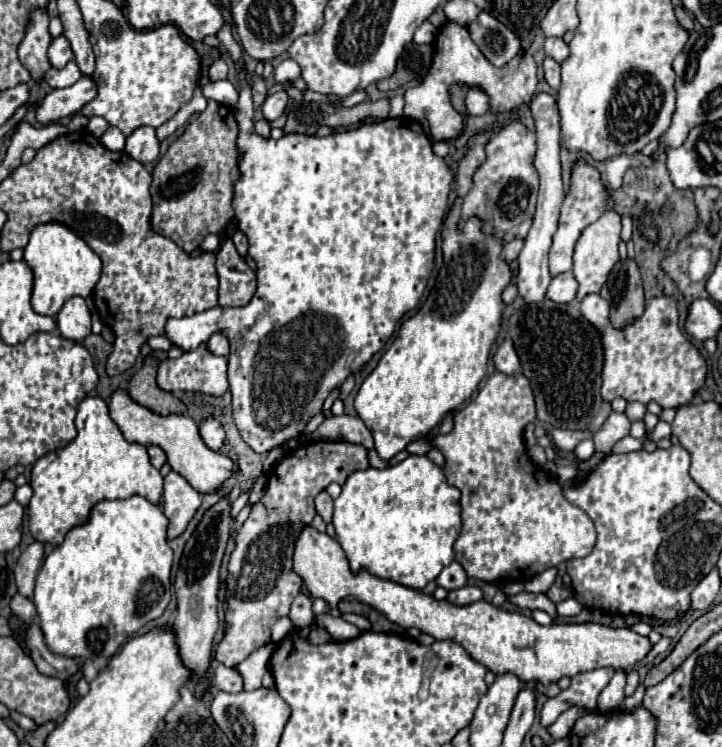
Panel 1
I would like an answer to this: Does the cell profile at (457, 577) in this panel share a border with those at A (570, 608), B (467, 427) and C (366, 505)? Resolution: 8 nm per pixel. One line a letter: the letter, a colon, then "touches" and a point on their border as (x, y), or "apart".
A: apart
B: touches (463, 569)
C: touches (441, 571)

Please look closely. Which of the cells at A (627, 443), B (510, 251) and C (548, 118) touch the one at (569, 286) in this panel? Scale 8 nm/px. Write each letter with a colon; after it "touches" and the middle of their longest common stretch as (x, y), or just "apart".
A: apart
B: apart
C: touches (547, 287)

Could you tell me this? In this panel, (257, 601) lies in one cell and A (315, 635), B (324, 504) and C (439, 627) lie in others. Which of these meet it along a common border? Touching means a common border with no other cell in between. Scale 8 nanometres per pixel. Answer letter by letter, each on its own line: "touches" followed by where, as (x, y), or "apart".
A: apart
B: touches (314, 503)
C: touches (293, 552)

